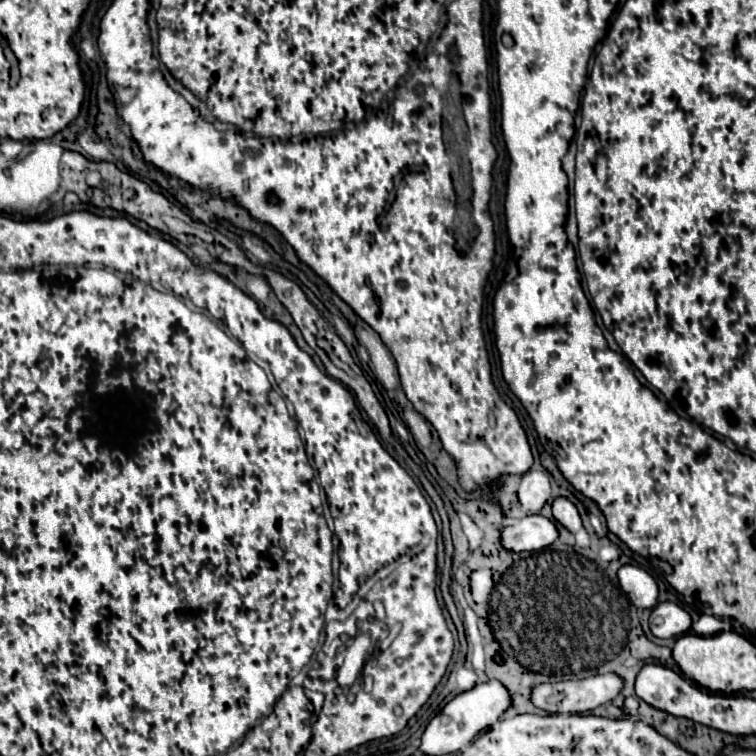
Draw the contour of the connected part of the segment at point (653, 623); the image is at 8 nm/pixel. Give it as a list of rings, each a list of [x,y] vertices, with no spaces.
[[[673,602],[657,604],[651,612],[649,626],[653,636],[657,638],[673,638],[681,636],[691,628],[691,616]]]

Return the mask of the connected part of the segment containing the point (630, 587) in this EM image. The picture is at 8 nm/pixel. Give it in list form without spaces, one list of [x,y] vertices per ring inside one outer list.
[[[623,566],[619,570],[619,586],[635,608],[653,608],[657,604],[657,584],[639,566]]]

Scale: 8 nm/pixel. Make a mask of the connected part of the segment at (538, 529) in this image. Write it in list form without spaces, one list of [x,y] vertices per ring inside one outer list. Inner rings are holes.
[[[525,516],[517,524],[501,528],[501,546],[509,552],[529,552],[551,546],[557,540],[557,528],[545,516]]]

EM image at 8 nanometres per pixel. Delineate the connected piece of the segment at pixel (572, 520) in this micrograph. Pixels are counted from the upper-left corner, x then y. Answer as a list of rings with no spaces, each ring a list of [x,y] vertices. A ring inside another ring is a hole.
[[[557,498],[553,502],[553,516],[555,520],[565,526],[569,532],[577,532],[581,528],[581,518],[579,518],[579,512],[577,508],[567,500],[567,498]]]

